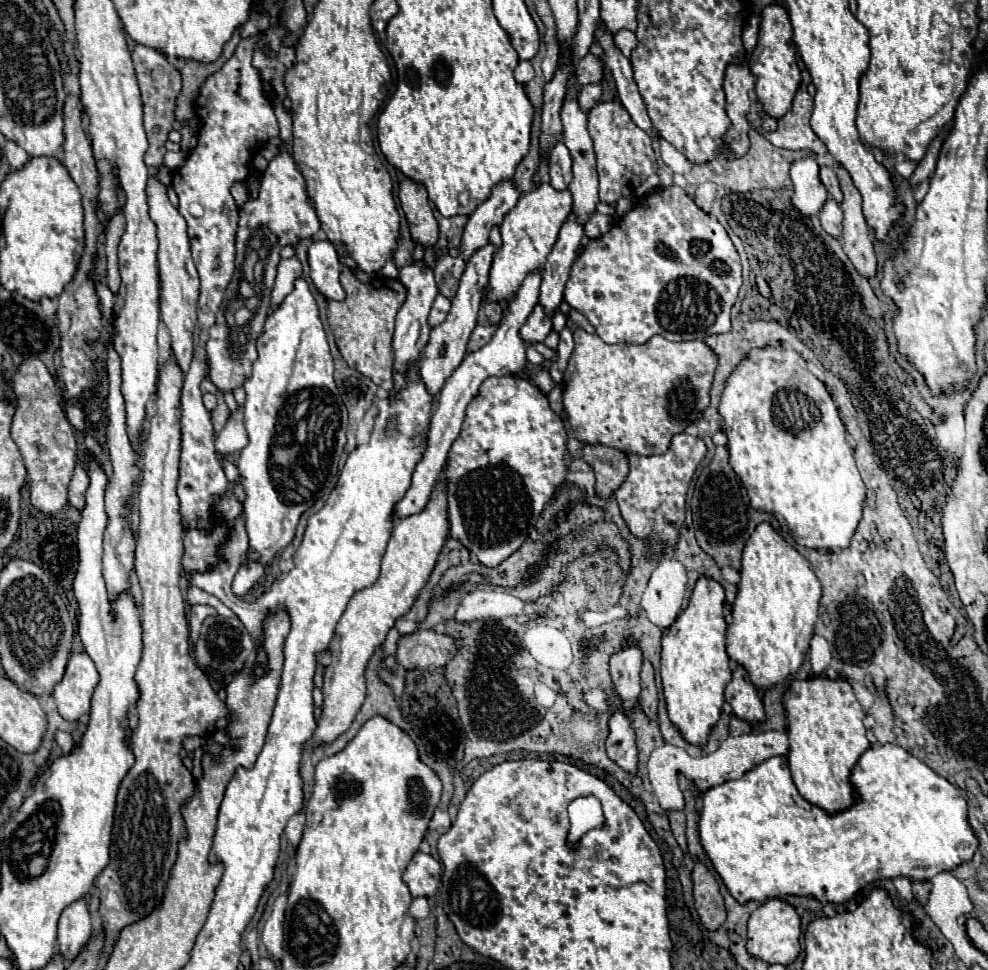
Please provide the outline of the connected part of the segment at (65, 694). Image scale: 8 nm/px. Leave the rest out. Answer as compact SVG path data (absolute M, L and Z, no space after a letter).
M72 653L66 665L64 679L54 687L54 701L58 713L66 721L78 721L84 713L90 711L90 699L94 687L98 685L98 671L88 653Z

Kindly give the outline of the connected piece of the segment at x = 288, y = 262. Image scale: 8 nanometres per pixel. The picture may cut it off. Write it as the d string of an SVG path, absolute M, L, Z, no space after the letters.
M282 259L278 265L278 275L276 275L276 283L272 289L272 301L270 301L270 311L276 309L276 305L280 305L280 301L284 301L284 297L294 289L294 281L302 277L302 267L300 261L294 259Z

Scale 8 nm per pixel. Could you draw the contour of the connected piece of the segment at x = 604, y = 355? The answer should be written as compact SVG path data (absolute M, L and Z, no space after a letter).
M576 329L574 331L574 351L572 351L572 357L568 361L568 367L564 371L564 399L562 399L562 405L564 405L564 413L566 413L566 419L568 419L568 425L574 433L574 437L582 443L588 443L588 445L606 445L606 447L614 447L614 449L620 449L622 453L638 453L638 455L658 455L658 453L666 453L668 445L670 445L670 439L678 433L682 433L686 429L686 425L694 423L702 411L708 407L710 403L710 387L712 387L712 379L714 379L714 369L718 365L718 359L714 355L714 351L704 345L702 341L680 341L680 343L672 343L660 335L654 335L650 337L644 345L608 345L604 343L596 333L586 333L584 329Z

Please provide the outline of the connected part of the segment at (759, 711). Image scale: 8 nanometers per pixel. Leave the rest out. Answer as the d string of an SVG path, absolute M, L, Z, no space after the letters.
M736 665L732 681L726 685L726 701L730 703L734 715L748 723L764 723L764 705L758 697L758 691L748 681L744 667Z

